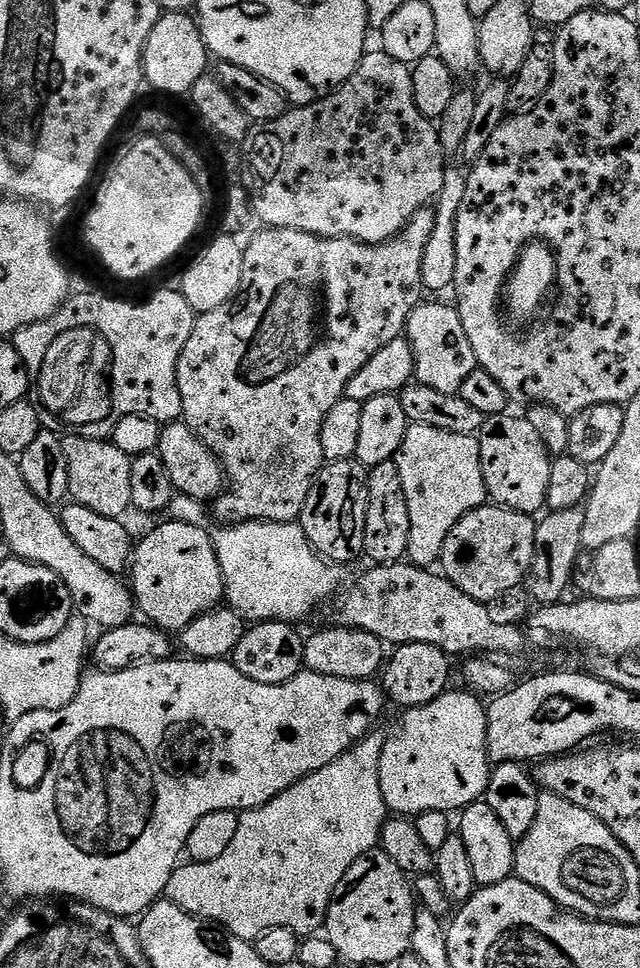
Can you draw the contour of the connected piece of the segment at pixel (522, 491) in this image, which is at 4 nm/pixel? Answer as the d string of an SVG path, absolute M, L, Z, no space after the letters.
M523 415L489 416L480 427L480 457L482 474L488 487L489 497L499 507L515 512L536 514L548 502L550 486L550 466L553 457L546 450L542 438L534 431L534 426Z

